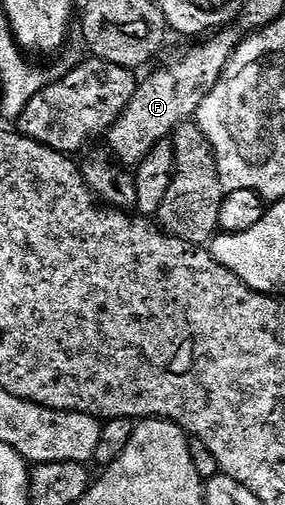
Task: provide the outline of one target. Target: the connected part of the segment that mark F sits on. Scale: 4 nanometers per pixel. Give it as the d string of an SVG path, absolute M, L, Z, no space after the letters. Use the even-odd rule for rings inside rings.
M227 26L206 39L196 48L191 48L176 64L168 68L159 68L152 76L147 76L135 85L133 98L129 98L129 106L115 119L106 133L110 151L116 160L124 166L138 166L157 146L157 142L168 139L184 122L196 115L212 90L223 79L223 72L231 60L231 55L241 43L241 35L235 26ZM207 40L207 41L206 41ZM191 116L191 119L189 119Z

